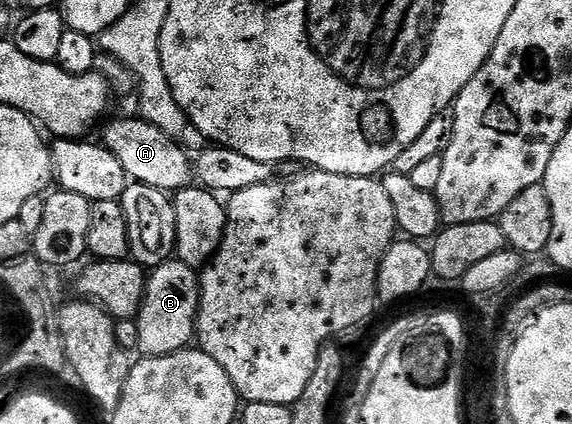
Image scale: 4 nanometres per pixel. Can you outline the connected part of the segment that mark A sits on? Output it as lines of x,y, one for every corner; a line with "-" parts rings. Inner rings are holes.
122,117
119,121
107,120
106,130
100,137
101,144
112,151
116,159
120,159
120,167
124,167
131,182
167,191
187,188
191,184
190,173
192,177
191,154
175,138
164,135
160,127
135,117

